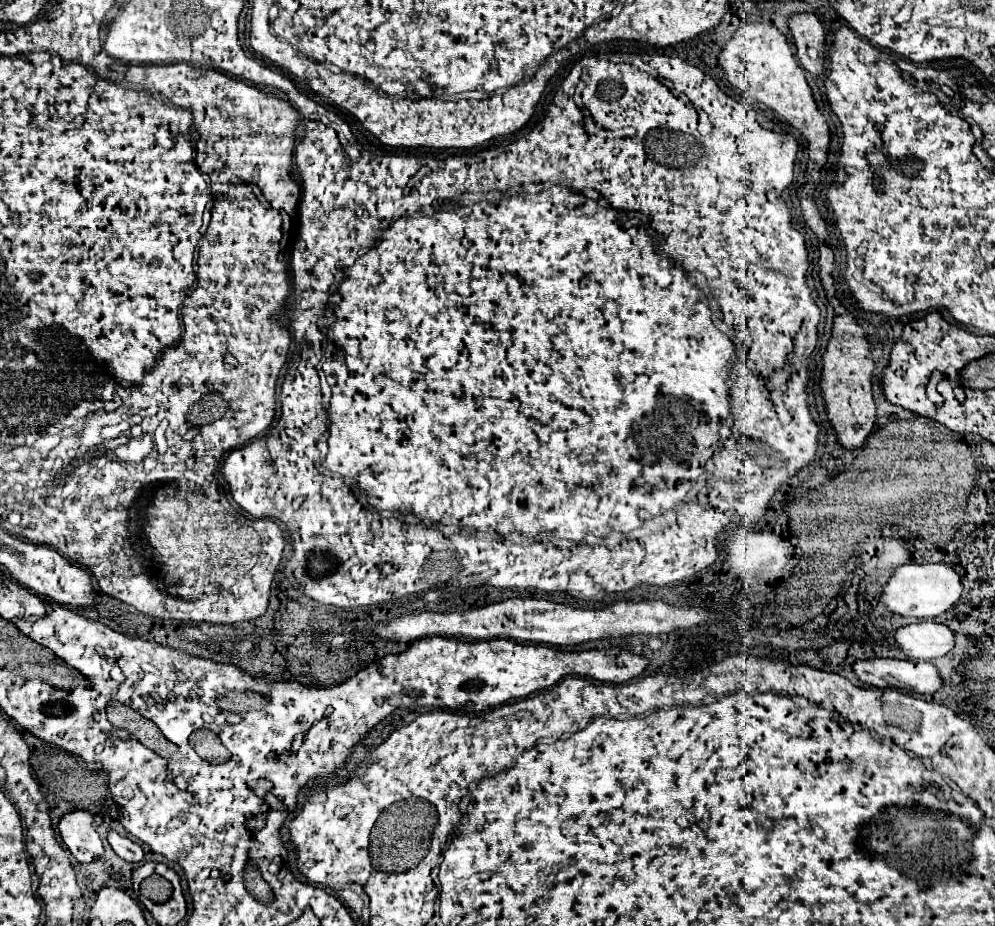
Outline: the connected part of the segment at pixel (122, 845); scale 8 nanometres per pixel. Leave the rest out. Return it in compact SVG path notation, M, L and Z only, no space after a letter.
M110 831L108 833L108 843L116 851L116 855L122 857L124 861L128 861L128 863L142 863L144 861L142 847L138 843L130 841L128 837L122 837L116 831Z

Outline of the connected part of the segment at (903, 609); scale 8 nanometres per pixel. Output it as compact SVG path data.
M908 563L900 565L888 579L888 583L882 587L880 601L888 607L890 613L912 619L930 619L948 611L958 601L960 593L962 593L960 575L952 567L944 563L924 563L924 565Z

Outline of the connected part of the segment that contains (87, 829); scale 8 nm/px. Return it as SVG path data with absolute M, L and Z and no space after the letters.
M74 811L60 819L60 835L78 863L90 863L104 855L102 839L94 829L94 817L88 811Z

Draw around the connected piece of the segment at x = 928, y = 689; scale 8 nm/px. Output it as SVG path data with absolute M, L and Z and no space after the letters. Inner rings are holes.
M864 659L852 665L856 677L876 689L898 689L902 693L934 693L942 687L936 667L928 661L910 659Z

